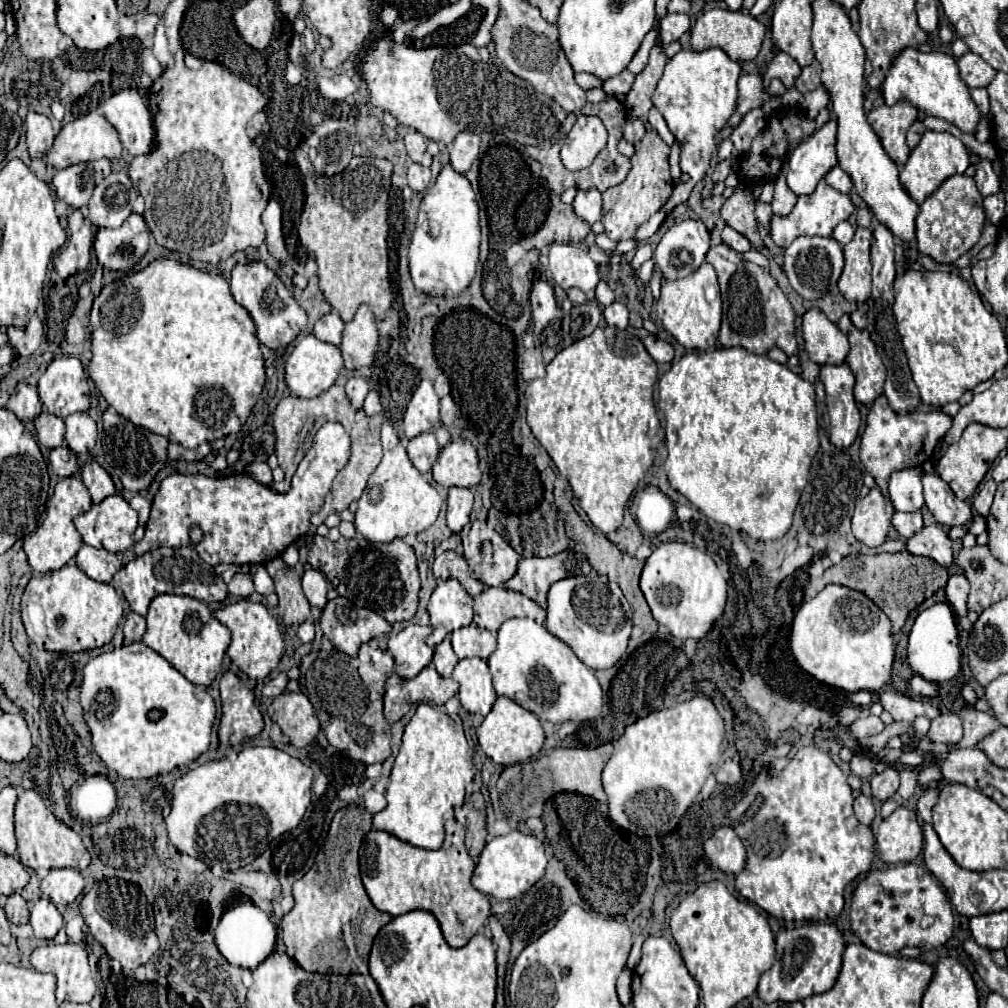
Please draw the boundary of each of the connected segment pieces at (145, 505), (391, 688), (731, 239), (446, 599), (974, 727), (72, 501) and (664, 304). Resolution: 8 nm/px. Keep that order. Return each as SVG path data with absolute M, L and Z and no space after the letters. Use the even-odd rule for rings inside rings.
M135 495L131 501L129 501L129 505L139 513L139 525L141 527L145 527L145 523L147 523L147 519L149 519L149 511L151 511L151 503L143 497L143 495Z
M427 665L413 679L401 679L393 673L385 683L385 719L389 723L399 721L413 703L443 705L457 689L459 685L449 677L441 677L433 665Z
M731 227L723 229L723 243L727 243L727 245L729 245L733 251L737 251L737 253L745 253L745 251L751 249L751 243L749 243L741 233L737 233L737 231L731 229Z
M457 579L439 581L431 595L427 611L431 615L433 632L426 643L435 647L447 637L447 633L473 621L473 597L461 587Z
M961 711L963 717L963 727L965 735L954 747L955 749L975 747L979 741L983 741L987 735L991 735L995 729L999 729L999 721L991 713L981 713L981 711Z
M79 475L63 477L55 485L55 493L47 501L47 517L45 517L45 521L39 524L33 534L24 537L23 550L33 571L37 571L37 573L57 571L69 559L75 557L75 553L83 545L83 539L81 539L81 535L77 533L77 529L73 525L73 517L83 513L83 511L89 511L91 505L93 505L91 495L89 495L89 491L83 485Z
M703 263L695 273L683 279L665 281L657 301L657 317L661 319L663 329L669 331L685 349L715 349L721 327L721 295L715 269L709 263Z

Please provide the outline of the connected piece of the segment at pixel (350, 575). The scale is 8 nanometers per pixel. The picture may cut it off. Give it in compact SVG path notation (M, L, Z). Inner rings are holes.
M311 535L307 541L307 563L321 571L341 597L375 611L389 623L409 621L417 611L417 559L413 547L409 547L403 539L393 539L391 543L371 543L365 539L341 537L331 543L327 537Z

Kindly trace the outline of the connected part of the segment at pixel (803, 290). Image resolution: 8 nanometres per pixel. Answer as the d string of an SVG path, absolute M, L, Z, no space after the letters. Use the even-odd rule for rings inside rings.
M797 237L787 249L785 249L785 263L783 271L789 277L791 287L805 299L817 301L827 293L837 291L837 279L843 269L843 247L833 237Z

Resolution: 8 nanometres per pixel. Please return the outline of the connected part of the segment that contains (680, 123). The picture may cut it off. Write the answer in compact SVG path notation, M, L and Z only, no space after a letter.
M681 49L667 61L665 73L653 91L653 105L661 111L667 127L681 145L681 171L689 173L695 183L703 179L709 167L711 153L717 147L717 131L723 129L733 115L733 105L737 103L739 73L741 65L731 61L721 49Z

